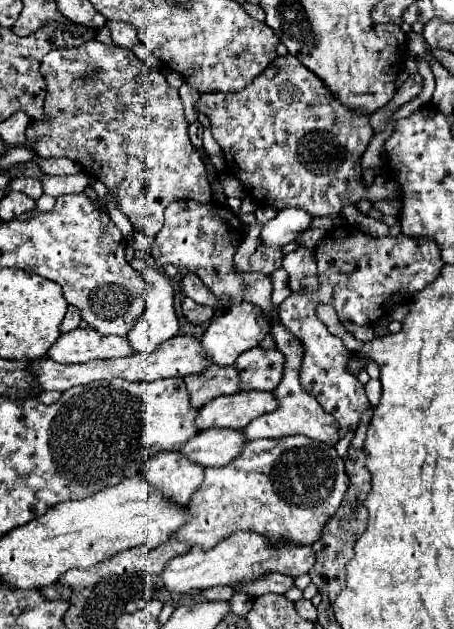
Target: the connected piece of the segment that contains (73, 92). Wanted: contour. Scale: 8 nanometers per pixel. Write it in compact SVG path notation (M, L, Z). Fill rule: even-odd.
M89 40L77 48L51 50L41 62L41 74L47 82L47 96L43 104L43 116L31 120L27 126L27 140L39 156L65 156L79 162L85 172L103 180L109 190L119 198L119 208L129 216L135 230L155 238L163 226L163 210L173 200L195 200L209 204L211 186L201 154L195 150L187 136L189 122L183 112L183 102L177 88L171 88L165 76L157 68L149 68L143 62L135 64L135 54L115 44L103 44ZM85 70L97 70L97 78L85 78Z

